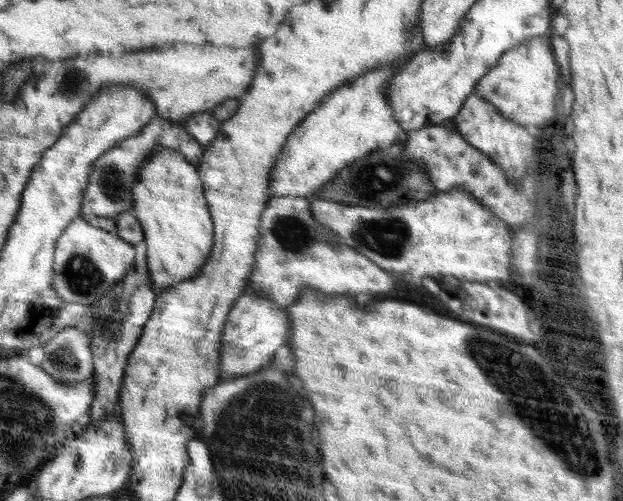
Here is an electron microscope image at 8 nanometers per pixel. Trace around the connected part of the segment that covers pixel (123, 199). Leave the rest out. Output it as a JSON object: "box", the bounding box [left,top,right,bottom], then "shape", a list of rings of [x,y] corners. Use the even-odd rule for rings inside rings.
{"box":[79,118,204,221],"shape":[[[168,118],[150,120],[138,134],[120,141],[104,154],[101,154],[92,164],[91,173],[87,178],[86,188],[83,190],[83,201],[79,210],[80,219],[88,221],[93,217],[116,218],[122,213],[133,213],[132,185],[137,181],[139,170],[149,154],[157,148],[173,148],[184,155],[192,165],[198,166],[204,149],[192,138],[187,130],[179,125],[179,121]]]}

